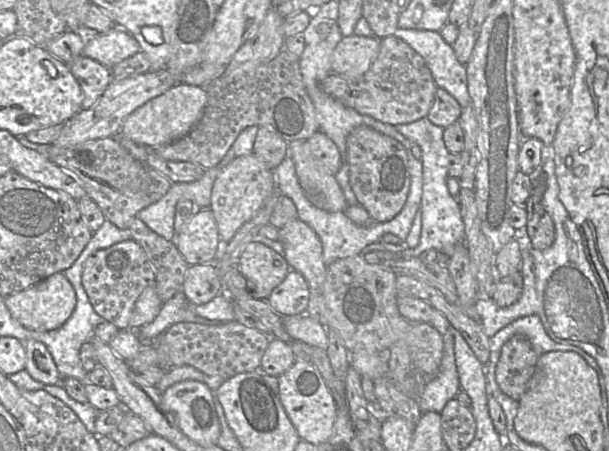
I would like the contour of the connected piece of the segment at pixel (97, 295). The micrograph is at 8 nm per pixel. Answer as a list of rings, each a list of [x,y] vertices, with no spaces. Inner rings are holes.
[[[134,239],[97,250],[87,258],[82,272],[83,286],[94,310],[119,330],[129,328],[135,302],[147,286],[155,285],[154,279],[155,271]]]

